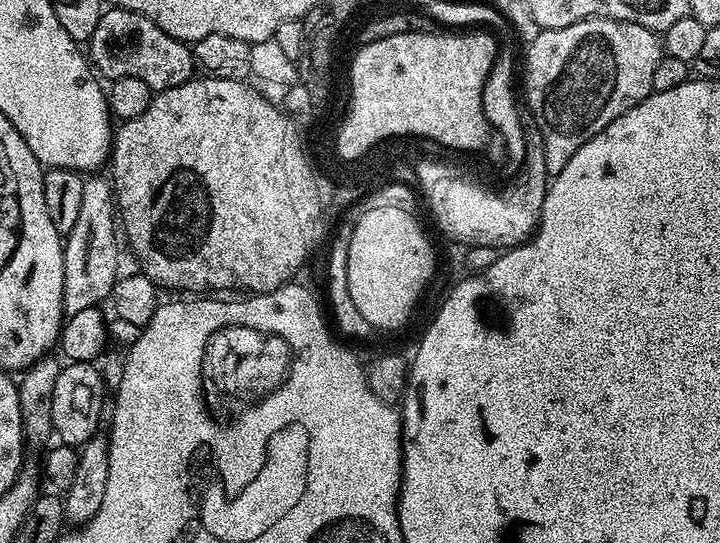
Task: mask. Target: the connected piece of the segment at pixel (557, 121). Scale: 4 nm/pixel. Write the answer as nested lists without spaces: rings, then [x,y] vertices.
[[[593,16],[570,26],[543,29],[526,50],[523,99],[541,131],[545,170],[554,177],[594,134],[652,95],[662,40],[641,24]]]

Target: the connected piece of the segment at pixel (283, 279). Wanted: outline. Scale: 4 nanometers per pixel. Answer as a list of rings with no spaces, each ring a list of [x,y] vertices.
[[[193,78],[187,80],[182,86],[174,86],[165,92],[155,93],[150,102],[150,106],[146,110],[146,114],[138,114],[138,118],[123,121],[115,129],[112,147],[110,149],[110,168],[112,164],[112,176],[110,175],[110,183],[118,209],[118,220],[122,225],[122,231],[128,235],[128,245],[132,247],[132,253],[136,255],[136,263],[139,271],[149,278],[156,286],[161,289],[176,288],[177,293],[190,292],[199,294],[199,292],[212,292],[208,294],[224,294],[227,288],[245,288],[243,291],[248,294],[258,292],[272,292],[275,288],[281,288],[283,284],[289,283],[293,279],[292,276],[304,264],[304,259],[308,256],[310,245],[302,236],[301,227],[298,226],[298,218],[292,216],[292,208],[290,206],[290,190],[284,185],[284,171],[282,170],[282,161],[280,161],[280,151],[282,150],[282,137],[284,136],[284,128],[282,124],[285,121],[285,113],[275,108],[262,93],[256,88],[251,88],[251,83],[242,80],[210,80],[207,78]]]

